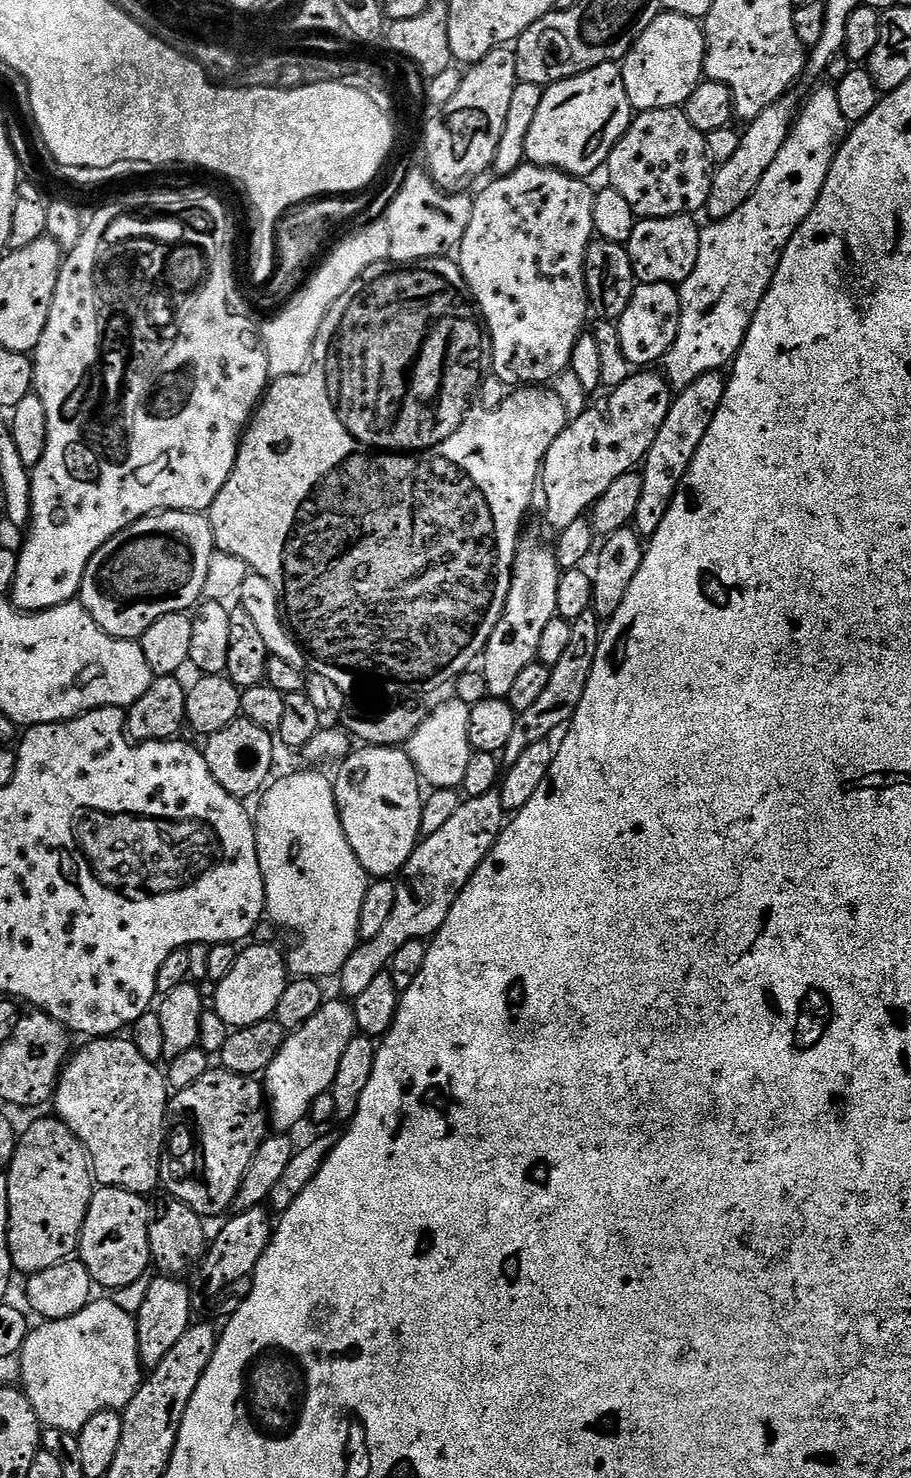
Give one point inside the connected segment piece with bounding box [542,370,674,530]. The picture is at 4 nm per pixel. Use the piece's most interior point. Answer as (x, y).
(588, 455)

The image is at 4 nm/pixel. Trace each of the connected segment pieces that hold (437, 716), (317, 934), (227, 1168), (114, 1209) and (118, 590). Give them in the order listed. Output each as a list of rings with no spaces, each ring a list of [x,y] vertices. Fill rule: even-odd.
[[[449,698],[429,711],[426,722],[414,730],[414,738],[406,745],[408,757],[414,762],[416,773],[429,789],[459,789],[466,778],[466,766],[470,766],[472,747],[466,734],[466,726],[470,726],[470,705],[455,698]]]
[[[292,772],[275,780],[263,789],[259,797],[260,809],[254,812],[266,916],[277,929],[285,928],[300,939],[296,949],[286,956],[289,973],[296,978],[324,982],[327,976],[339,977],[342,966],[346,966],[346,958],[350,958],[357,944],[361,943],[358,914],[362,914],[362,898],[366,898],[370,877],[358,862],[342,830],[333,781],[320,772]]]
[[[222,1066],[213,1067],[202,1074],[202,1078],[194,1082],[194,1086],[186,1086],[186,1090],[171,1097],[166,1120],[170,1127],[166,1132],[166,1147],[160,1163],[163,1191],[186,1202],[186,1206],[190,1206],[200,1216],[223,1217],[223,1212],[235,1205],[242,1178],[254,1154],[258,1154],[258,1146],[270,1132],[263,1083],[254,1076],[239,1076],[227,1072]]]
[[[97,1187],[92,1194],[90,1210],[86,1210],[86,1222],[80,1231],[78,1258],[90,1270],[93,1285],[100,1284],[107,1290],[130,1286],[149,1271],[152,1264],[148,1217],[150,1204],[138,1194],[130,1194],[121,1188]]]
[[[151,512],[138,518],[126,530],[114,534],[106,546],[102,546],[90,558],[78,597],[79,603],[94,618],[94,622],[106,634],[119,640],[139,641],[141,636],[166,614],[188,612],[201,603],[206,586],[206,570],[214,551],[212,527],[207,515],[198,512]]]

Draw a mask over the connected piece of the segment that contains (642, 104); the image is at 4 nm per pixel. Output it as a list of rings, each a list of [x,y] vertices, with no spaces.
[[[661,11],[659,16],[642,30],[642,34],[632,43],[632,49],[622,61],[624,85],[633,109],[637,113],[658,110],[659,108],[680,108],[688,101],[690,94],[704,76],[704,30],[701,21],[691,20],[677,12]]]

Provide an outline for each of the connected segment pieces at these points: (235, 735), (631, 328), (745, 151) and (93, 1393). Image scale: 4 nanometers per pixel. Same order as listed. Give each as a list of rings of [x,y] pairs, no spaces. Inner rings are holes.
[[[238,718],[230,722],[230,726],[207,737],[203,743],[202,751],[206,758],[206,766],[210,766],[210,774],[218,778],[218,786],[225,788],[231,796],[255,797],[269,783],[273,775],[272,763],[276,760],[278,744],[273,733],[262,730],[262,726],[254,726],[254,722]]]
[[[637,283],[634,294],[630,298],[630,306],[626,306],[626,314],[622,314],[616,324],[618,338],[622,338],[622,352],[634,366],[652,366],[663,361],[664,355],[674,346],[674,338],[678,338],[680,329],[680,294],[675,284],[641,284]]]
[[[789,94],[775,100],[770,106],[766,106],[766,110],[762,110],[762,114],[758,114],[758,118],[747,121],[745,128],[748,129],[743,129],[734,158],[715,169],[706,209],[709,221],[715,222],[734,214],[734,210],[738,210],[738,206],[742,206],[742,202],[746,202],[746,198],[754,194],[758,182],[762,182],[762,174],[770,170],[770,162],[778,158],[778,150],[782,150],[786,138],[792,132],[793,124],[796,123],[798,100],[796,104],[794,97],[795,95]]]
[[[110,1298],[93,1299],[92,1303],[86,1305],[81,1312],[74,1314],[65,1320],[44,1320],[40,1325],[33,1327],[29,1331],[26,1342],[24,1343],[24,1351],[18,1357],[20,1363],[20,1380],[22,1391],[28,1397],[30,1406],[34,1410],[36,1417],[40,1419],[41,1425],[44,1428],[53,1428],[54,1430],[70,1430],[71,1432],[79,1433],[82,1426],[86,1426],[86,1422],[90,1422],[90,1418],[94,1418],[94,1414],[98,1414],[107,1408],[123,1410],[130,1402],[130,1398],[134,1398],[134,1394],[140,1389],[142,1383],[142,1365],[140,1363],[140,1351],[138,1350],[138,1334],[136,1333],[136,1322],[133,1313],[122,1310],[122,1306],[118,1306]]]

